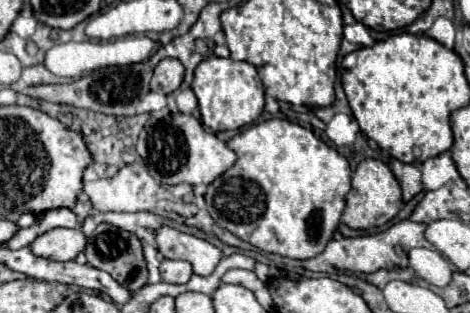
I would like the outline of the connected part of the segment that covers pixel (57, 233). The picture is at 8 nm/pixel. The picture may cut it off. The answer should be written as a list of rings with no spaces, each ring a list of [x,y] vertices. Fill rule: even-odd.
[[[53,228],[35,238],[29,246],[35,256],[49,260],[75,260],[87,246],[87,238],[81,228]]]

